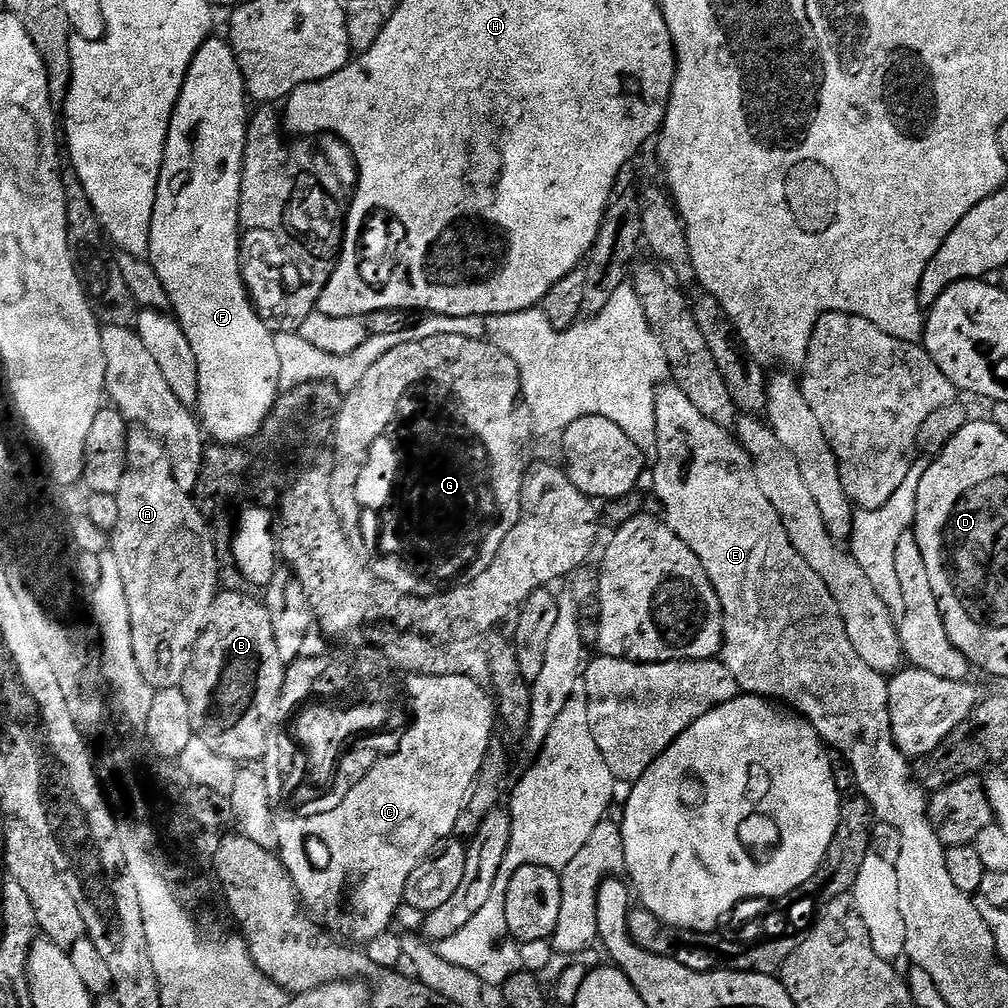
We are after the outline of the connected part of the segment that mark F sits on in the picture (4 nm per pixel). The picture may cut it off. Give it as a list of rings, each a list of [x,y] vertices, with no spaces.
[[[210,38],[200,47],[198,54],[194,54],[194,60],[190,62],[190,70],[182,82],[181,96],[177,100],[176,109],[173,110],[172,121],[168,127],[168,137],[164,147],[162,158],[162,170],[158,178],[158,190],[154,202],[154,214],[150,226],[150,246],[147,259],[152,269],[162,278],[162,286],[166,286],[166,294],[172,303],[171,311],[176,321],[182,326],[186,338],[190,338],[190,350],[194,350],[194,358],[198,362],[198,390],[200,402],[198,405],[198,419],[203,431],[215,443],[222,445],[242,445],[252,436],[259,434],[261,426],[272,413],[280,391],[280,371],[278,370],[278,350],[274,350],[274,334],[262,322],[262,318],[256,313],[252,303],[252,297],[248,289],[244,287],[244,273],[240,271],[240,187],[242,186],[242,170],[244,169],[244,147],[248,137],[248,121],[250,111],[250,97],[244,90],[242,70],[236,61],[236,55],[227,39]]]

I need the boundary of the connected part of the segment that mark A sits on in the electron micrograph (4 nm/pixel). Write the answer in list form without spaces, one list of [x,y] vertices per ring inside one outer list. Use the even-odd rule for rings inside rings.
[[[139,426],[129,431],[126,446],[126,474],[122,478],[122,486],[116,491],[115,498],[118,502],[118,526],[110,534],[110,550],[114,554],[114,559],[118,561],[118,571],[122,574],[122,586],[126,588],[126,606],[130,610],[130,634],[134,644],[134,662],[138,662],[138,670],[142,678],[152,689],[174,688],[183,681],[188,672],[192,661],[192,650],[198,638],[204,633],[204,627],[208,624],[208,611],[212,608],[212,603],[216,600],[220,588],[220,563],[215,554],[214,532],[212,528],[208,529],[208,524],[204,521],[203,514],[200,513],[199,506],[201,505],[189,493],[184,492],[182,486],[178,486],[178,482],[174,482],[170,458],[160,445],[160,439]]]

